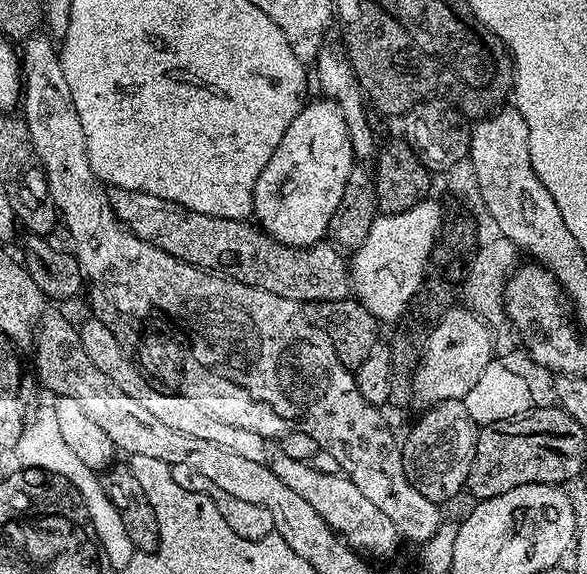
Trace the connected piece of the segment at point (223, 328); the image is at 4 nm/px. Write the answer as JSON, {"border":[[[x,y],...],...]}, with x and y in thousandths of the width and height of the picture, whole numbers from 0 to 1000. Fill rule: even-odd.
{"border":[[[51,66],[41,71],[36,91],[37,124],[39,124],[39,207],[49,220],[51,237],[56,240],[56,267],[68,284],[68,294],[75,298],[77,314],[89,319],[92,361],[101,368],[102,385],[107,394],[118,399],[118,415],[124,420],[121,430],[123,441],[128,444],[131,458],[138,463],[138,476],[147,486],[158,490],[157,497],[167,505],[177,505],[181,516],[186,517],[187,528],[201,549],[221,547],[227,554],[249,554],[254,561],[269,561],[278,573],[288,575],[286,587],[308,601],[307,643],[315,643],[315,672],[312,683],[325,697],[332,697],[339,704],[346,704],[346,711],[353,711],[353,718],[359,725],[366,725],[366,732],[380,732],[380,739],[394,739],[400,746],[421,746],[428,753],[441,753],[441,760],[462,763],[467,767],[484,765],[484,756],[492,756],[499,747],[506,747],[509,754],[521,756],[526,763],[535,763],[545,782],[564,787],[564,794],[571,794],[571,801],[578,801],[581,810],[581,826],[589,833],[596,833],[612,850],[612,857],[618,857],[618,864],[625,864],[625,871],[632,871],[632,878],[639,878],[639,885],[646,885],[646,892],[654,892],[659,906],[666,906],[666,913],[673,913],[678,932],[685,939],[690,937],[705,948],[716,948],[734,941],[741,934],[741,927],[751,916],[755,897],[751,897],[753,883],[746,876],[727,871],[719,864],[709,850],[700,843],[700,836],[693,836],[693,822],[687,815],[687,794],[678,765],[670,765],[670,756],[663,751],[663,742],[656,737],[656,728],[649,723],[651,716],[644,709],[634,707],[625,697],[618,697],[618,683],[612,683],[608,662],[603,646],[596,639],[586,638],[578,627],[578,620],[571,613],[571,606],[564,599],[560,587],[543,571],[537,571],[525,557],[520,556],[520,544],[511,526],[497,526],[482,516],[468,516],[468,509],[455,509],[448,502],[434,502],[433,498],[416,498],[405,491],[395,491],[390,484],[375,484],[371,477],[356,477],[351,470],[332,467],[325,460],[319,460],[312,453],[298,453],[298,446],[291,446],[284,439],[278,439],[271,432],[264,432],[257,425],[250,425],[244,418],[237,418],[237,411],[230,411],[225,401],[213,389],[199,382],[199,373],[189,362],[186,343],[175,329],[172,312],[162,307],[162,300],[155,293],[155,279],[148,272],[148,244],[141,230],[141,216],[135,209],[135,202],[128,195],[128,181],[121,174],[121,153],[114,153],[114,132],[107,132],[107,118],[104,117],[104,96],[99,82],[89,71],[66,70],[68,66]]]}

